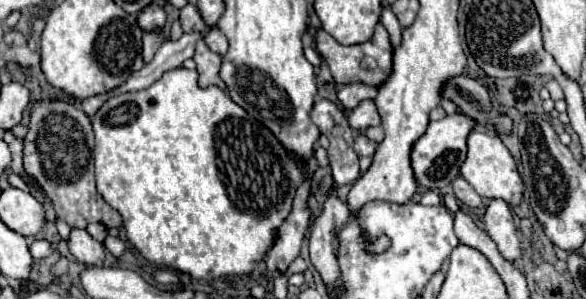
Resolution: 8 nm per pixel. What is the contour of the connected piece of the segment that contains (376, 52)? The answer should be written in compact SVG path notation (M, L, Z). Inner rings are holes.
M382 24L376 26L372 40L364 42L364 44L354 44L354 46L342 46L338 44L328 32L324 32L322 28L316 30L316 52L324 58L324 62L328 64L334 80L338 84L350 84L350 82L364 82L364 84L372 84L372 86L380 86L392 72L392 44L388 40L388 32L384 30Z

